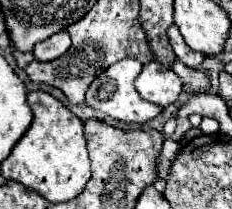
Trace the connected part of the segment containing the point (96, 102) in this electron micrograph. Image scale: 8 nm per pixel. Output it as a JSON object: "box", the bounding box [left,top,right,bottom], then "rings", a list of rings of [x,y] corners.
{"box":[86,57,162,123],"rings":[[[126,57],[114,65],[110,65],[102,75],[98,75],[92,85],[88,87],[86,91],[86,103],[98,111],[104,111],[106,115],[110,115],[112,119],[118,119],[118,121],[124,121],[124,123],[146,123],[148,119],[156,117],[162,109],[160,107],[154,107],[152,103],[144,101],[136,87],[134,87],[134,81],[136,77],[140,75],[142,71],[142,63],[134,57]]]}

